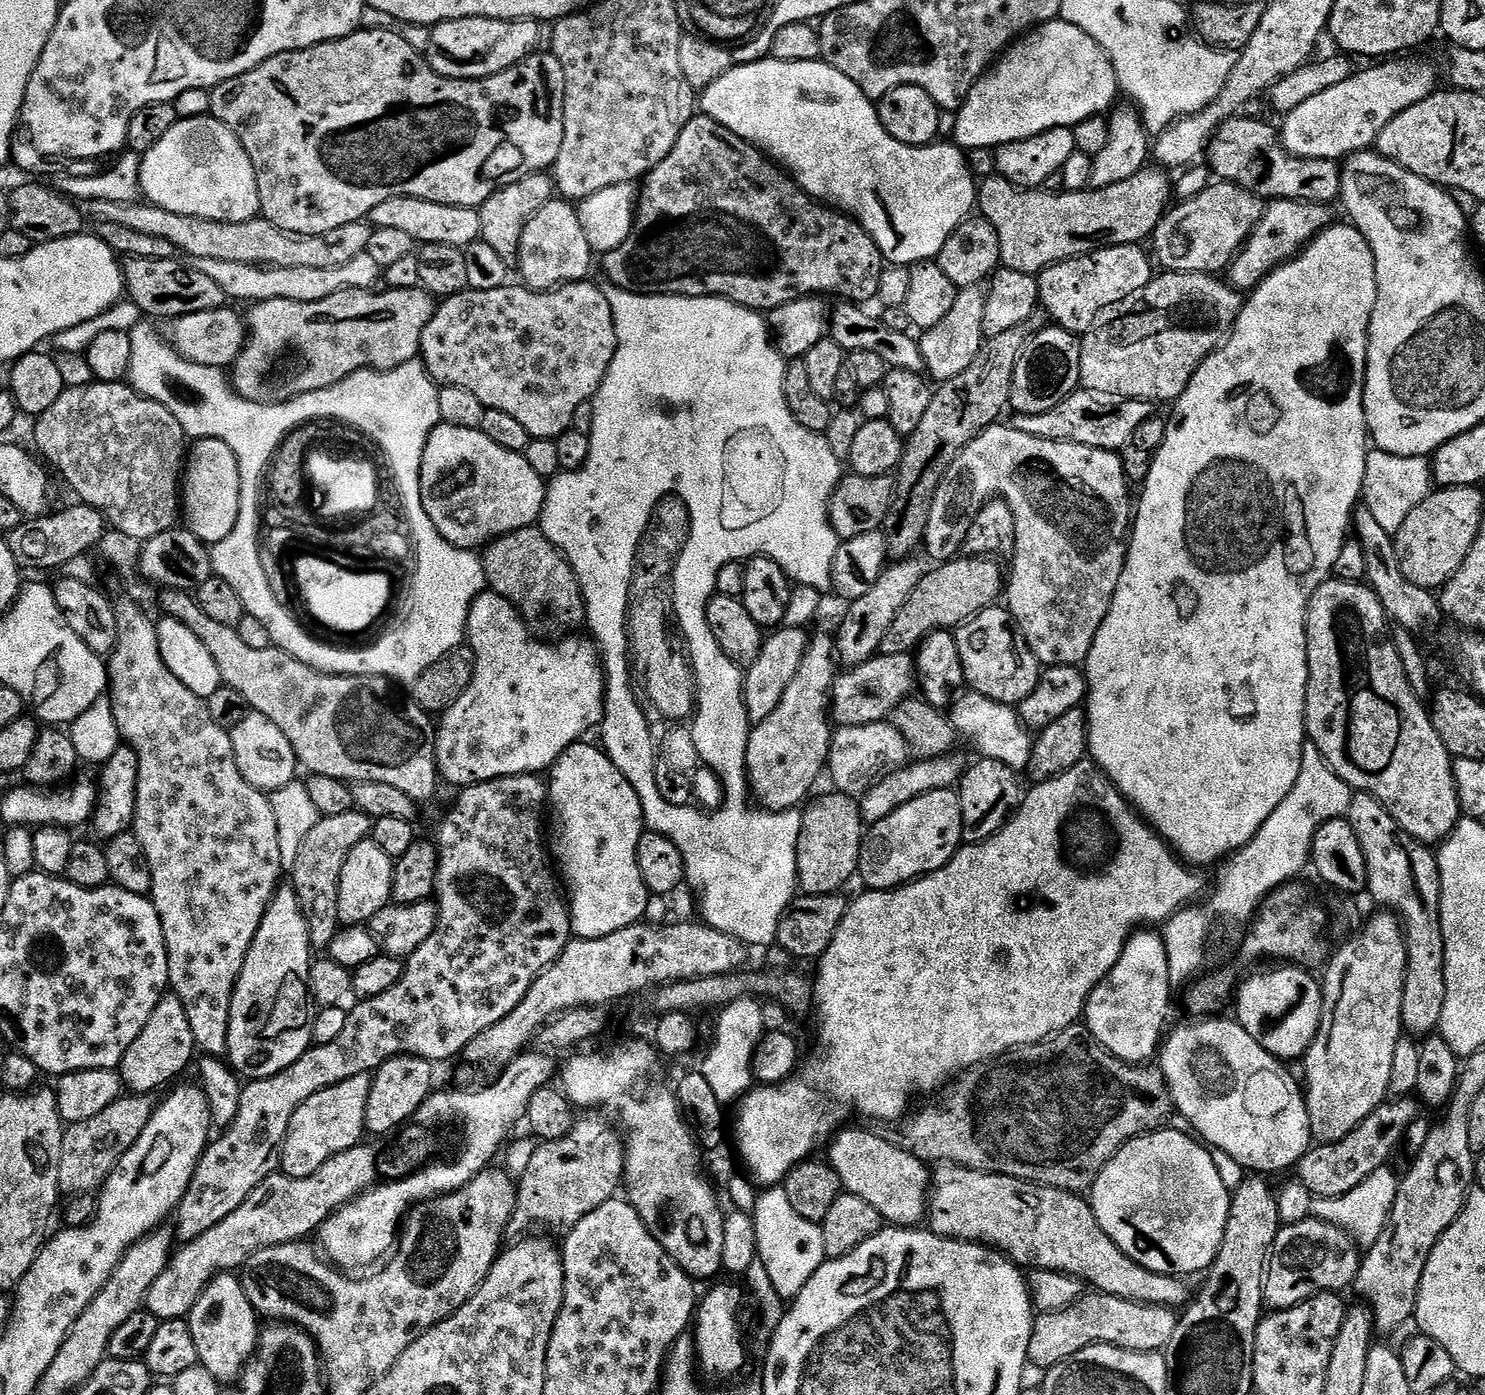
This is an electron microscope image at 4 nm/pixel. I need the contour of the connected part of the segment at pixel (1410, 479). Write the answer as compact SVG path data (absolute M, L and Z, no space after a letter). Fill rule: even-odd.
M1379 450L1369 451L1366 458L1366 478L1362 493L1362 504L1374 514L1374 519L1382 525L1382 530L1395 534L1406 514L1414 510L1434 491L1431 463L1422 456L1399 456Z

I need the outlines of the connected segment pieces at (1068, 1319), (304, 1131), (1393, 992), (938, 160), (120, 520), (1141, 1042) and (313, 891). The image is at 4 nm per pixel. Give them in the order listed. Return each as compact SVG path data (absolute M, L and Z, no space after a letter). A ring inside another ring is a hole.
M1088 1294L1066 1310L1035 1317L1028 1359L1041 1360L1044 1366L1051 1366L1092 1344L1113 1344L1135 1352L1160 1352L1173 1337L1177 1319L1177 1313L1163 1304L1136 1304L1133 1300Z
M360 1074L323 1089L304 1101L293 1112L281 1147L281 1171L296 1179L308 1177L322 1167L329 1158L363 1141L365 1108L373 1077Z
M1344 950L1340 968L1344 977L1337 992L1328 992L1324 998L1324 1013L1314 1042L1302 1057L1306 1085L1306 1114L1317 1145L1337 1143L1355 1130L1373 1110L1383 1104L1392 1084L1392 1067L1396 1064L1396 1043L1402 1035L1402 1002L1405 969L1398 963L1383 964L1372 960L1368 950L1356 954Z
M765 58L755 60L753 64L737 64L716 77L699 93L698 108L703 115L709 116L710 119L722 126L726 126L726 130L738 134L738 138L752 144L760 149L765 157L775 161L781 169L786 170L787 175L799 184L800 189L807 196L851 216L857 224L864 227L866 234L870 234L870 238L876 243L878 250L889 265L905 264L905 266L911 266L921 262L935 261L939 257L942 246L946 246L946 238L950 238L952 231L964 220L969 219L977 207L978 180L977 177L972 177L972 172L968 169L968 160L964 157L967 156L965 149L956 147L955 143L952 142L948 142L948 144L933 142L923 144L919 148L890 138L890 134L886 134L886 130L878 118L876 104L869 100L868 95L857 84L850 82L850 78L846 78L846 74L834 70L834 66L825 64L823 59L811 60L810 62L782 62L781 60Z
M91 382L80 388L65 387L54 406L42 413L35 424L35 451L53 469L56 467L58 471L64 472L65 478L72 483L73 490L80 495L79 499L104 513L107 523L113 529L145 541L177 527L182 516L186 435L178 418L165 405L140 395L124 382Z
M1148 928L1138 930L1128 940L1115 966L1088 996L1085 1004L1085 1027L1090 1029L1094 1039L1112 1056L1131 1064L1147 1063L1151 1061L1148 1059L1155 1057L1162 1042L1162 1028L1170 1012L1170 991L1172 985L1169 982L1169 960L1166 958L1163 935Z
M353 808L346 814L321 817L308 832L298 850L292 871L291 885L296 890L305 911L313 949L324 950L340 929L338 918L338 886L342 867L350 852L362 840L373 835L374 821L366 813Z

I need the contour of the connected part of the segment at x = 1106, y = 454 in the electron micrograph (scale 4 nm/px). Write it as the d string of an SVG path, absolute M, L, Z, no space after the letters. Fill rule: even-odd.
M997 422L991 428L987 428L982 434L978 434L978 438L974 438L974 442L963 445L954 458L954 462L944 472L944 477L941 478L937 486L936 496L932 500L929 522L924 527L924 544L926 549L928 548L929 554L936 559L936 562L947 562L953 559L954 552L948 549L952 544L952 536L967 537L968 527L974 523L975 516L980 512L980 509L989 500L997 498L1004 500L1012 508L1014 526L1016 527L1014 551L1014 559L1016 558L1016 561L1012 564L1013 576L1009 580L1007 577L1006 580L1006 600L1008 596L1006 607L1008 612L1018 622L1018 626L1022 630L1030 650L1034 650L1034 654L1039 658L1041 665L1080 666L1087 660L1090 654L1090 646L1094 646L1094 638L1102 626L1102 622L1098 622L1098 618L1102 614L1102 604L1106 604L1106 594L1104 594L1104 598L1082 598L1082 532L1118 532L1118 534L1130 532L1130 521L1134 516L1134 496L1128 493L1128 488L1130 488L1130 481L1127 478L1127 474L1124 473L1120 452L1091 448L1081 444L1071 444L1065 440L1034 438L1030 434L1022 434L1022 430L1011 427L1007 423Z

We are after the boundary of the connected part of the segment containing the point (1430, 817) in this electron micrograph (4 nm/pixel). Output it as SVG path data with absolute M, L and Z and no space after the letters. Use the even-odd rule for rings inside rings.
M1396 706L1396 708L1400 708L1400 712L1404 712L1403 733L1399 735L1398 739L1400 742L1400 748L1348 748L1348 758L1352 760L1353 764L1358 766L1358 770L1360 772L1358 774L1346 774L1344 776L1344 782L1353 789L1363 790L1365 793L1367 793L1367 795L1372 796L1375 798L1375 800L1380 801L1390 816L1393 817L1394 820L1398 822L1398 824L1402 826L1402 828L1406 830L1408 834L1414 837L1415 840L1429 846L1434 846L1446 840L1448 836L1450 836L1452 832L1455 831L1456 826L1462 816L1459 806L1458 794L1456 793L1455 774L1452 772L1454 760L1453 757L1448 755L1446 746L1442 746L1442 738L1438 738L1438 734L1432 725L1432 718L1429 709L1426 706L1406 706L1406 708L1404 708L1404 706Z

